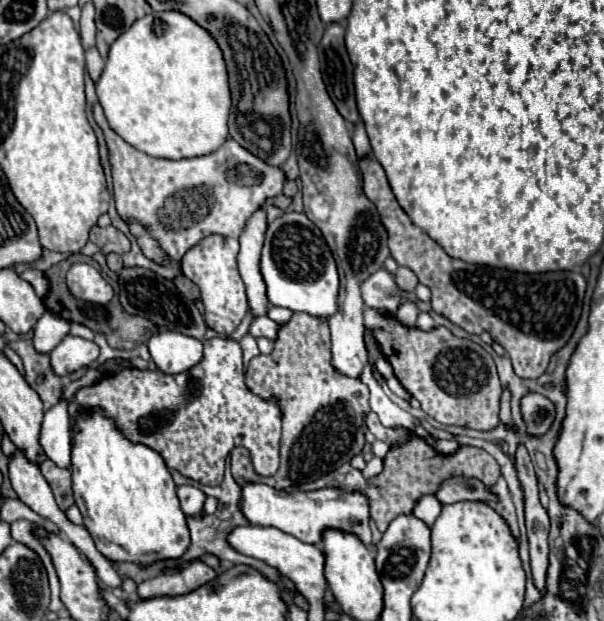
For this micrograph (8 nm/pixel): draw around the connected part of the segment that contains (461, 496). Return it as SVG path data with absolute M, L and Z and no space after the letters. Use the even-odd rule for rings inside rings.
M450 476L448 480L444 480L444 484L440 484L436 496L442 504L452 504L460 500L498 502L498 496L482 480L466 478L466 476Z

